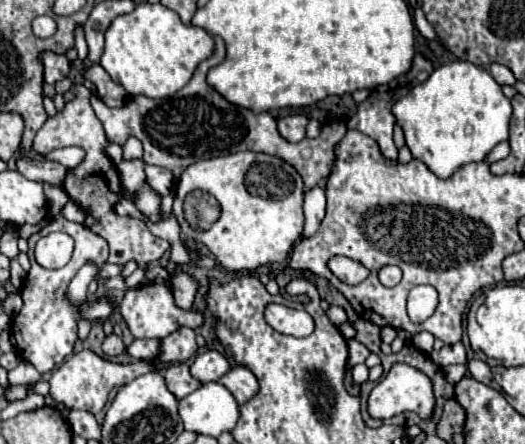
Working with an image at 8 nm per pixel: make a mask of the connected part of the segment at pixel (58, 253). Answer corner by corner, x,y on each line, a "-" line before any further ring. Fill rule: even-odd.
64,232
42,236
36,244
36,262
44,268
62,268
72,258
74,240

